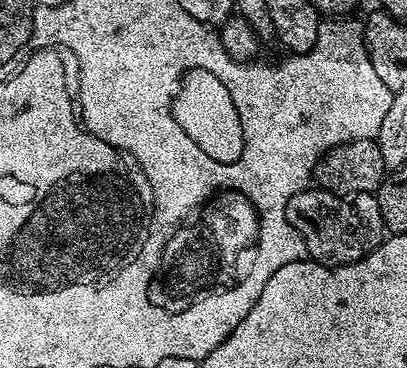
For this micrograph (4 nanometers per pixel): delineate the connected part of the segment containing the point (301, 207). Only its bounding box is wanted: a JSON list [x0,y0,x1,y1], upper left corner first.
[288,188,386,266]

